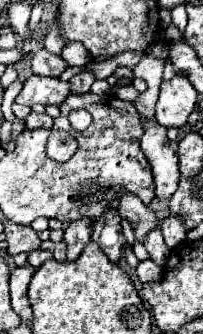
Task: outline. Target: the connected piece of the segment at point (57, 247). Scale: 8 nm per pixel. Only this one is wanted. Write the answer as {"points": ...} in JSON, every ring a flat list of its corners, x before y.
{"points":[[46,240,46,242,42,242,40,250,50,250,50,252,54,254,54,260,56,260,56,262,66,262,66,244,64,244,64,242]]}

